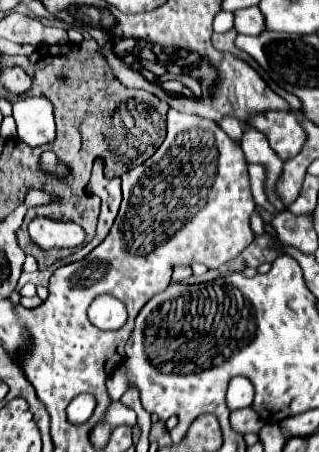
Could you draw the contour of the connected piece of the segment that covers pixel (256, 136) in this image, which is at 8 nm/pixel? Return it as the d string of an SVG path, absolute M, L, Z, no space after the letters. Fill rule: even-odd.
M247 127L245 135L243 135L241 149L243 149L245 159L249 163L257 163L257 165L263 165L267 169L265 195L276 209L284 209L285 206L275 192L277 179L282 173L282 160L269 149L267 137L261 131L257 131L253 127Z

